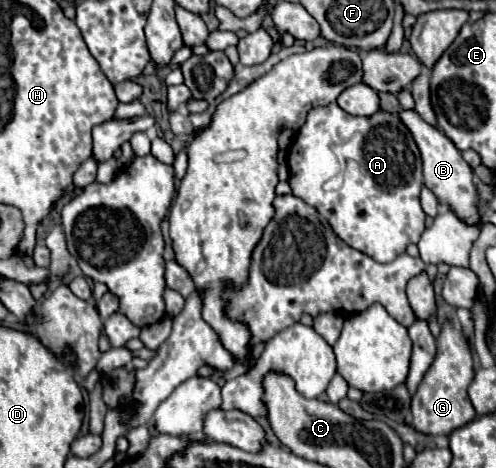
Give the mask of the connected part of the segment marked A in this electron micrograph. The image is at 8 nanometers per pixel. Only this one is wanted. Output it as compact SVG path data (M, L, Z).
M335 102L315 108L309 112L305 126L297 132L291 148L287 150L287 162L293 194L317 208L341 240L377 262L391 262L395 256L405 252L407 244L417 244L421 232L425 230L425 212L419 204L419 192L423 186L421 156L409 130L401 124L397 114L377 112L367 118L357 118L341 110Z

